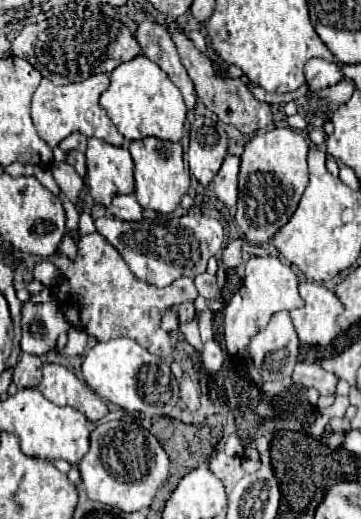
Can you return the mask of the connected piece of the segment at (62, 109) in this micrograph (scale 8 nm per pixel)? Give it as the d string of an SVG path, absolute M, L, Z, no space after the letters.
M94 75L80 83L70 85L54 85L48 79L42 79L32 97L32 119L38 135L50 145L58 147L72 133L82 133L86 137L98 137L112 145L124 145L124 137L118 133L108 113L100 105L100 95L110 87L108 75Z

